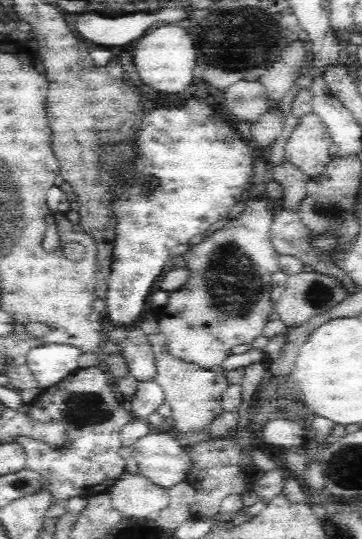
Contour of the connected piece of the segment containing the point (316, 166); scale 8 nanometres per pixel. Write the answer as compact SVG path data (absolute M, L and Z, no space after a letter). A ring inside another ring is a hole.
M312 112L298 120L298 126L286 144L286 158L290 158L290 162L310 178L318 178L332 162L332 144L334 140L328 134L326 124L318 114Z

